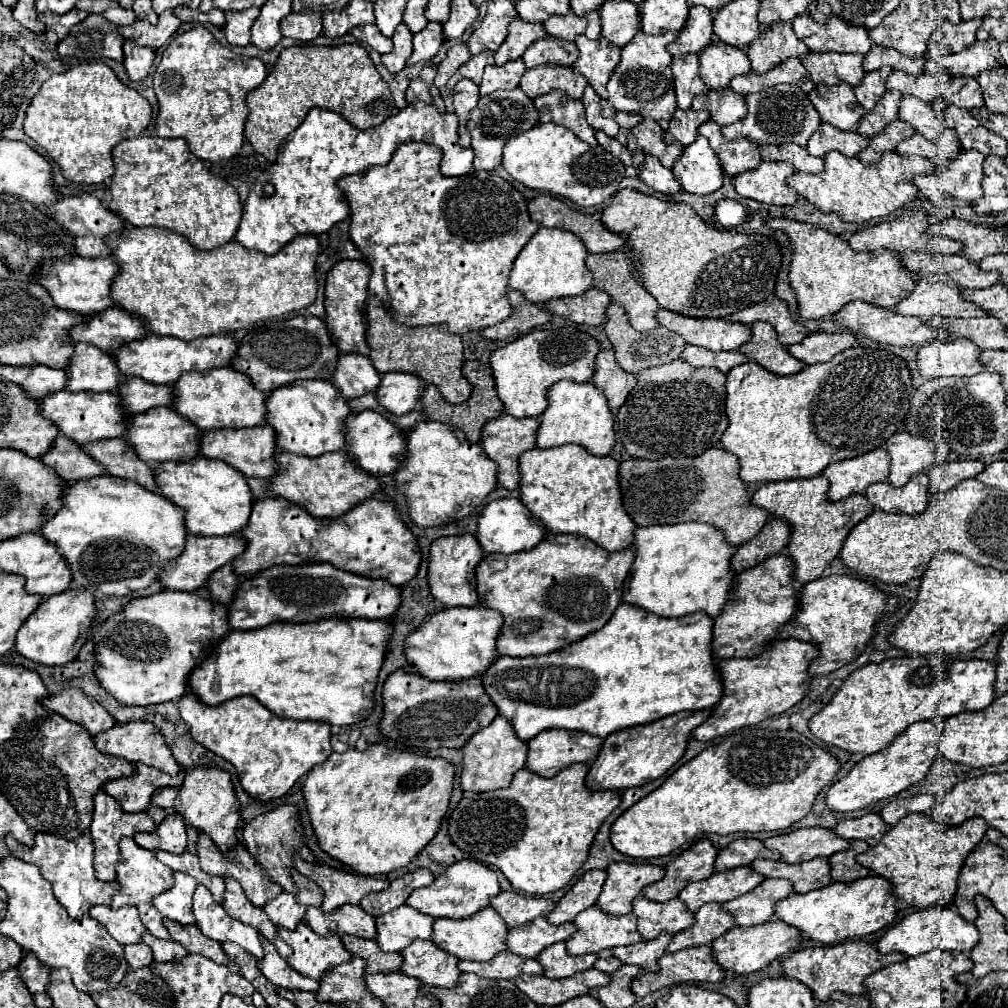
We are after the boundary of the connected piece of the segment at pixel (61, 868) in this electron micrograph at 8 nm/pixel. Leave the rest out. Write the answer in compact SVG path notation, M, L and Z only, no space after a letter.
M35 834L33 848L27 848L21 842L15 842L15 838L7 836L5 844L15 858L31 862L41 868L41 874L51 882L59 904L63 904L63 908L71 918L83 918L93 906L111 906L111 898L119 890L117 882L103 882L95 878L93 872L95 846L89 834L83 834L75 840L63 840L51 834Z

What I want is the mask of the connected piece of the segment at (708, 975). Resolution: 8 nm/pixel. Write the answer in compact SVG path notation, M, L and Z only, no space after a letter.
M697 946L679 950L675 954L663 954L663 958L659 958L659 968L659 972L645 972L633 980L631 990L635 996L643 998L671 984L721 982L725 978L723 968L711 954L711 946Z

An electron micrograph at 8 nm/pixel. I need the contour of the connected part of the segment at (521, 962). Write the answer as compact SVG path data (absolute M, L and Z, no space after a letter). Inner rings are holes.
M509 950L497 954L491 962L461 960L459 970L461 972L473 972L473 974L483 976L483 978L503 978L503 980L515 980L521 974L531 974L531 976L543 974L543 968L539 966L537 960L515 956Z

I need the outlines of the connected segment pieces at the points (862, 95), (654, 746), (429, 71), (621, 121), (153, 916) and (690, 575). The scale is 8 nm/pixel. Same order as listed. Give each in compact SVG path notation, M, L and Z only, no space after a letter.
M883 66L879 68L877 72L871 72L871 74L865 74L861 86L855 88L855 96L859 100L859 104L865 108L865 112L871 112L879 98L883 98L883 94L887 92L887 78L891 74L891 68L889 66Z
M711 710L703 712L679 712L671 714L667 718L661 718L651 724L633 726L615 734L609 734L605 738L605 744L601 746L595 762L589 766L585 784L591 790L623 790L641 786L649 780L655 780L663 776L677 760L683 756L687 748L687 740L691 736L691 730L705 722L709 718Z
M425 66L421 70L421 74L409 84L407 92L405 92L405 100L407 104L415 104L415 102L425 102L425 104L433 104L437 106L437 110L443 114L445 112L445 104L441 100L441 94L437 90L437 86L433 84L437 70L435 66Z
M617 112L615 114L615 122L619 124L619 128L625 128L625 130L631 130L639 124L641 116L639 114L627 114L627 112Z
M139 904L137 908L139 908L141 922L149 930L149 934L153 934L155 938L161 938L161 940L171 940L167 928L163 926L163 918L161 918L159 910L153 904Z
M703 522L637 528L633 538L635 560L625 580L623 602L663 618L681 618L695 612L705 612L715 618L721 612L733 582L729 558L735 548L723 540L719 530Z

